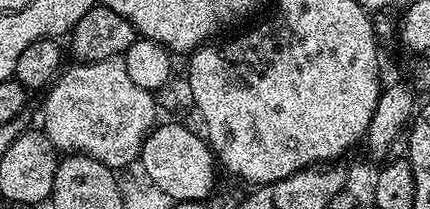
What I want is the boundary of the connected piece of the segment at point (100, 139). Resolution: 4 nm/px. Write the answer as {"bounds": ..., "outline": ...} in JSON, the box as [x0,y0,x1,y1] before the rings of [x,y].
{"bounds":[42,57,158,171],"outline":[[[123,57],[72,63],[67,69],[68,66],[43,94],[45,97],[42,132],[47,135],[56,150],[65,154],[85,153],[98,159],[103,165],[109,165],[114,171],[120,171],[123,165],[128,165],[131,161],[133,164],[140,156],[145,137],[152,132],[158,121],[155,96],[131,81]]]}

